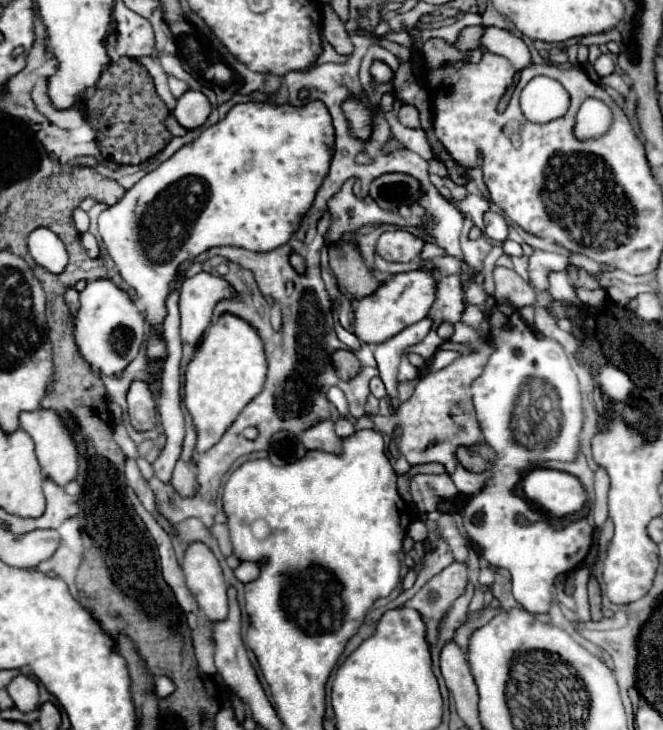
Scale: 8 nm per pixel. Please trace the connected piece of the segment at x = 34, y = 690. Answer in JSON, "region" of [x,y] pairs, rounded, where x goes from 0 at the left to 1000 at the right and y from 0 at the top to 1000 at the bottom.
{"region":[[[27,923],[12,937],[12,951],[21,959],[21,967],[33,975],[48,975],[57,970],[57,934],[36,923]]]}

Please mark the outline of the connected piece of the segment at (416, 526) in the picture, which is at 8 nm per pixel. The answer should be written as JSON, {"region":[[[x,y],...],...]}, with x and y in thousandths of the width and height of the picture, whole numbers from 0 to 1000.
{"region":[[[627,712],[618,718],[615,723],[615,734],[624,740],[624,742],[637,742],[643,740],[643,718],[637,712]]]}

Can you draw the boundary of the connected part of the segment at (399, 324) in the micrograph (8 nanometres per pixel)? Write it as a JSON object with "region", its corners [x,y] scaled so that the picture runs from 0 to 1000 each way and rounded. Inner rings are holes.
{"region":[[[646,364],[588,378],[585,384],[576,386],[576,392],[564,403],[558,403],[540,414],[540,422],[534,430],[534,458],[546,468],[555,468],[555,471],[582,468],[585,463],[597,460],[612,447],[646,433],[646,427],[658,411],[658,397],[661,397],[658,370],[646,367]]]}

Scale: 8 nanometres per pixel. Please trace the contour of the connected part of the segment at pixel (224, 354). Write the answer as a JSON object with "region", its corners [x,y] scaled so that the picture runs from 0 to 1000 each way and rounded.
{"region":[[[338,430],[326,444],[317,444],[293,490],[284,496],[278,526],[278,553],[299,595],[299,619],[311,619],[338,597],[368,556],[392,540],[398,521],[401,488],[386,452],[350,430]]]}

